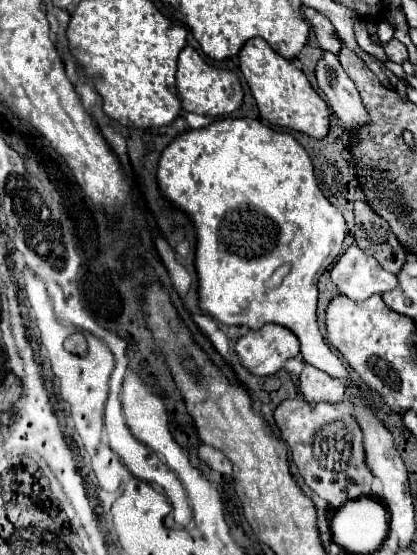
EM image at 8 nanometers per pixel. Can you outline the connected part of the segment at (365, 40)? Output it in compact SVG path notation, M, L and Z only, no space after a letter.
M357 21L357 23L355 23L355 39L357 39L359 47L361 47L365 53L369 53L369 55L377 57L379 61L387 61L387 55L385 55L383 47L381 47L381 45L377 45L377 43L371 39L371 35L367 33L365 21Z

